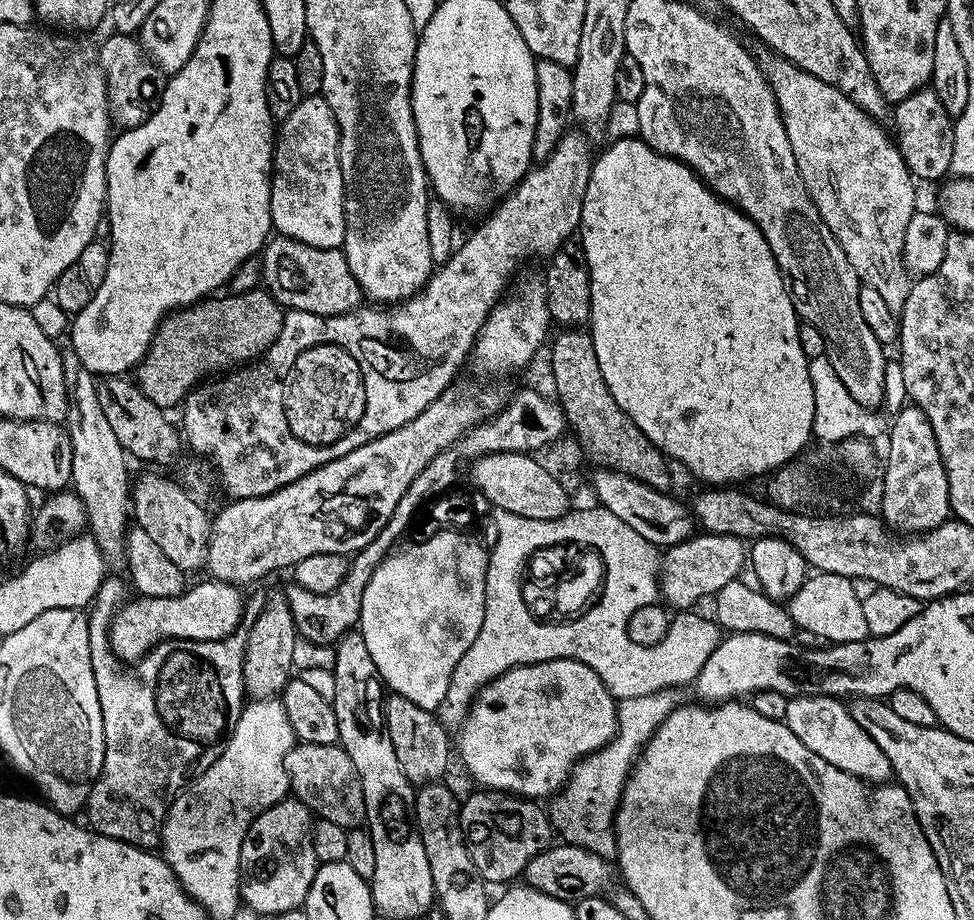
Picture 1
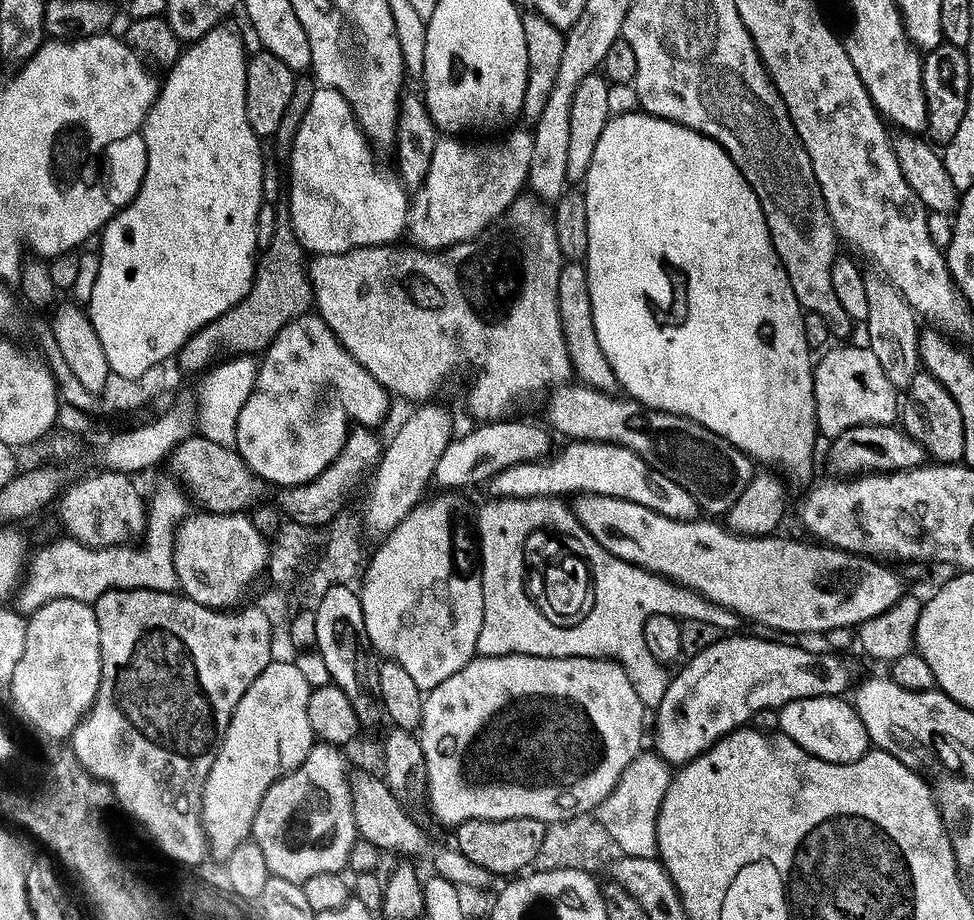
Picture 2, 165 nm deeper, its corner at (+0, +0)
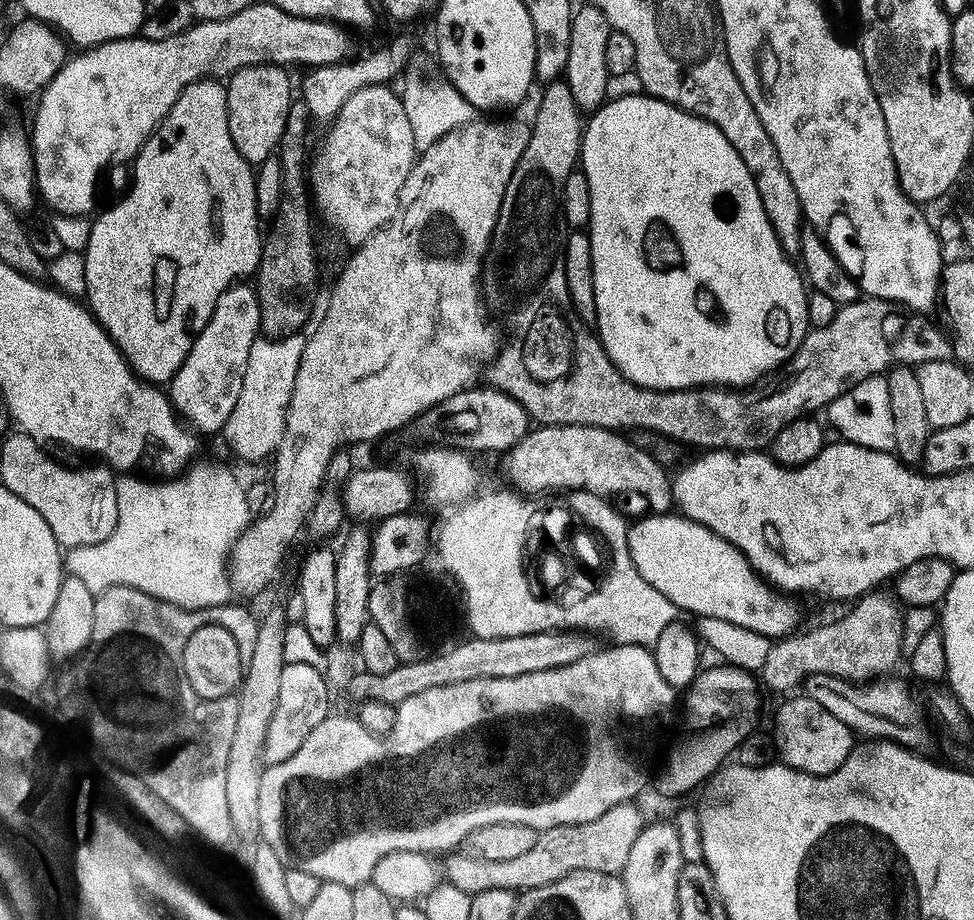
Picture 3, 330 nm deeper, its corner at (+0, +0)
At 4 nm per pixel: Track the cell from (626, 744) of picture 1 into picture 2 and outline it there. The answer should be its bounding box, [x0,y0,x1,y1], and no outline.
[594,751,672,858]

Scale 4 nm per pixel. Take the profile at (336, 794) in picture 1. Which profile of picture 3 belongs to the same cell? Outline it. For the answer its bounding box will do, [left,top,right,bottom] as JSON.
[442,802,646,894]

